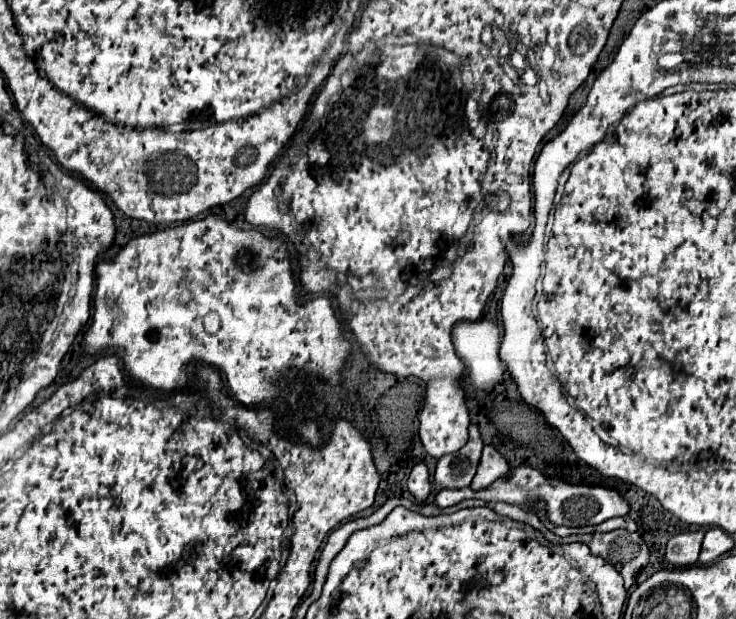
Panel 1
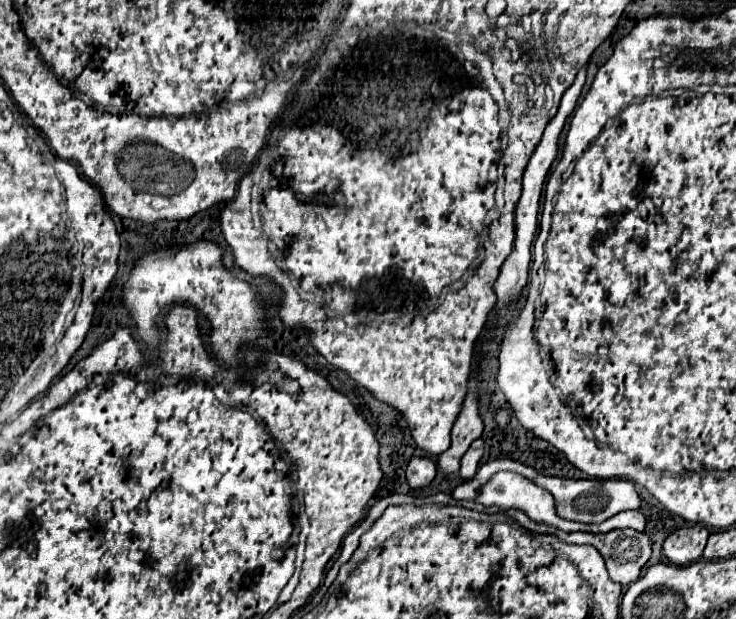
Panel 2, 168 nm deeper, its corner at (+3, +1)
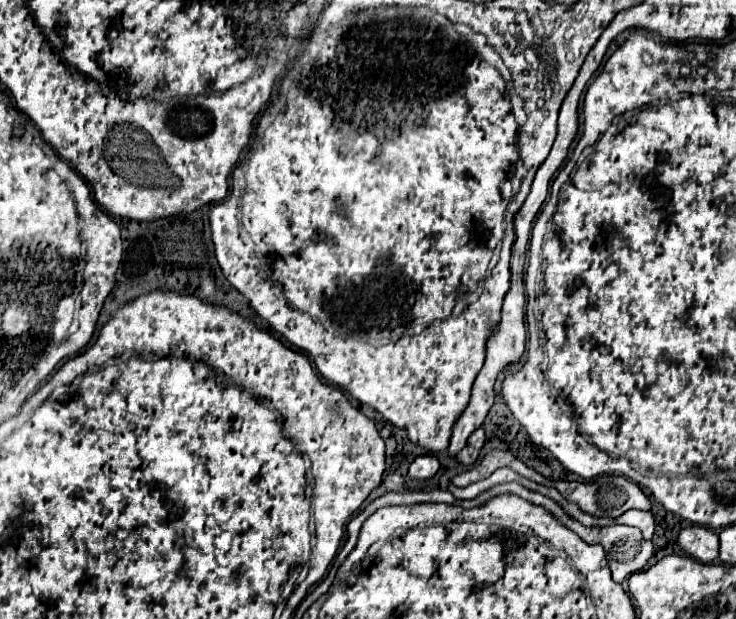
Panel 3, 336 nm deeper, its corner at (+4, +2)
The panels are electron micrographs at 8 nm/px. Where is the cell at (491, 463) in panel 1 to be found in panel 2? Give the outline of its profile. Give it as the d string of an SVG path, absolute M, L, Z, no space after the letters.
M477 439L477 441L469 447L469 451L463 455L463 459L461 459L459 477L461 477L463 481L471 481L471 477L475 475L479 463L481 463L481 457L483 457L483 441Z

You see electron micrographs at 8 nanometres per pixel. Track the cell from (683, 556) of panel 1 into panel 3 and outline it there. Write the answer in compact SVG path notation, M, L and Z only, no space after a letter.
M698 524L688 526L680 532L678 544L688 556L700 562L714 562L718 558L720 544L718 544L718 534L712 528Z

